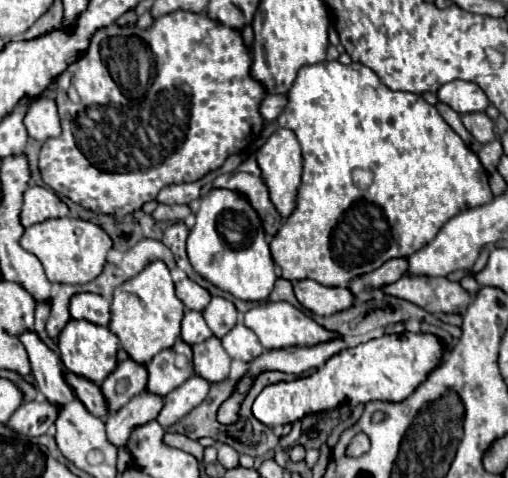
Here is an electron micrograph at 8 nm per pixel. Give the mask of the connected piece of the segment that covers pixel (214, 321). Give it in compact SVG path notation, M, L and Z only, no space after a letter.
M213 298L209 306L203 310L205 322L217 338L223 338L237 324L237 308L227 298Z

